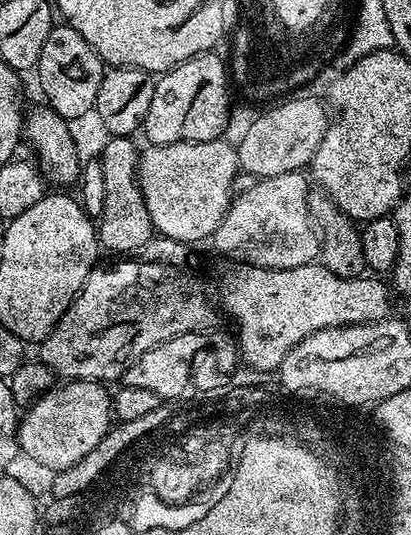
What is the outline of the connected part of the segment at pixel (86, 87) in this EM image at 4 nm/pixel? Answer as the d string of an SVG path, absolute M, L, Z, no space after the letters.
M55 24L53 31L44 42L44 51L40 51L40 59L36 66L38 85L42 88L45 104L56 111L68 123L74 123L77 117L94 113L96 91L100 91L100 83L104 72L104 63L92 51L92 47L71 25Z

